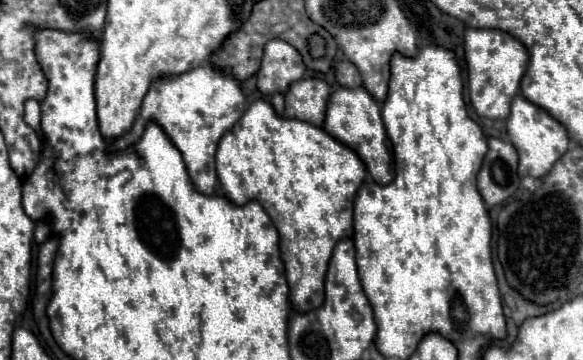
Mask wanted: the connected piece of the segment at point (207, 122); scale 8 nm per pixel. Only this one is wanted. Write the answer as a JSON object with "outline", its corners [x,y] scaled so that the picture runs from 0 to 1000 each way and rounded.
{"outline":[[[350,178],[302,211],[274,211],[257,233],[257,250],[244,278],[244,300],[230,350],[216,372],[199,383],[189,417],[213,417],[230,394],[237,394],[237,383],[247,367],[247,350],[257,333],[264,333],[281,356],[298,406],[312,422],[333,517],[346,539],[367,539],[367,517],[374,500],[367,467],[367,428],[374,394],[381,372],[395,350],[401,350],[401,339],[408,339],[419,306],[422,306],[422,272],[415,261],[412,228],[401,211],[384,206],[381,189],[367,178]]]}

